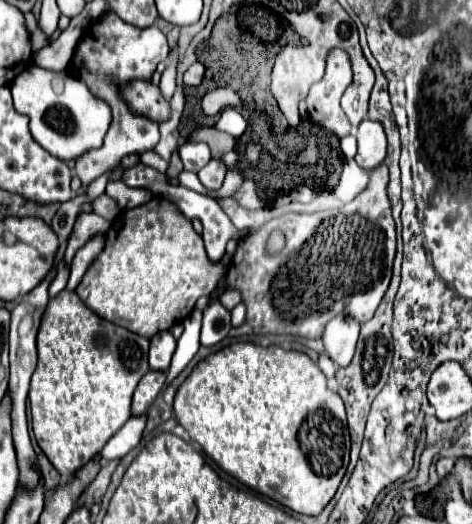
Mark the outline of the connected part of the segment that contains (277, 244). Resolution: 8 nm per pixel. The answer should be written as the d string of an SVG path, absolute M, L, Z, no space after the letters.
M274 231L267 244L268 253L278 253L285 245L285 237L280 231Z

